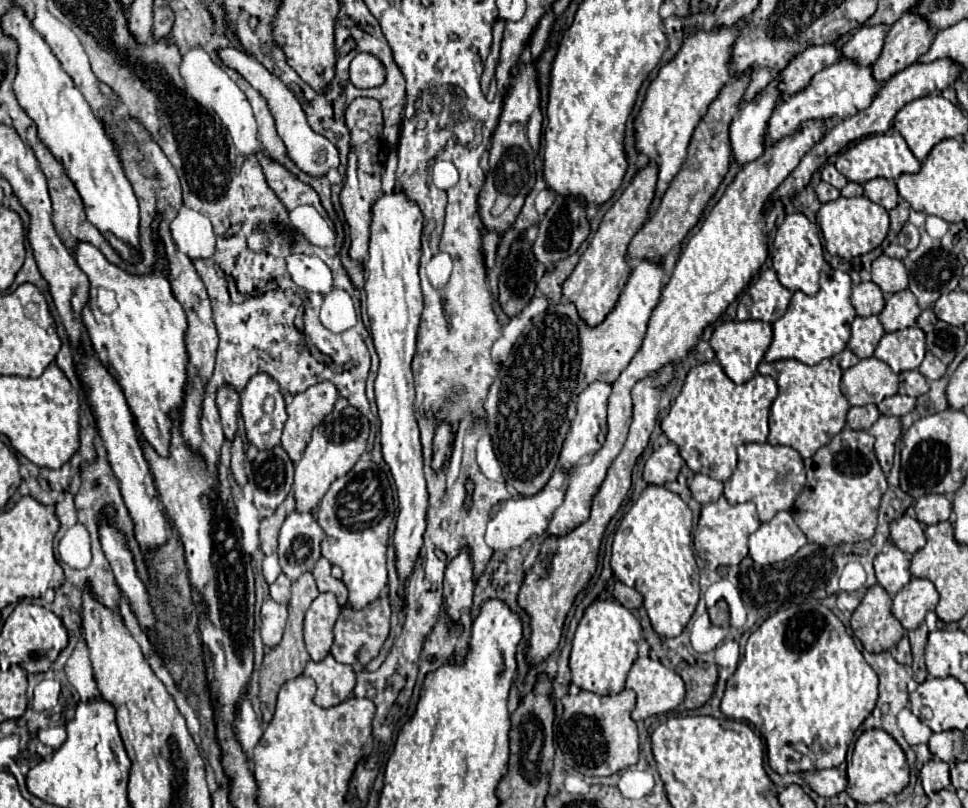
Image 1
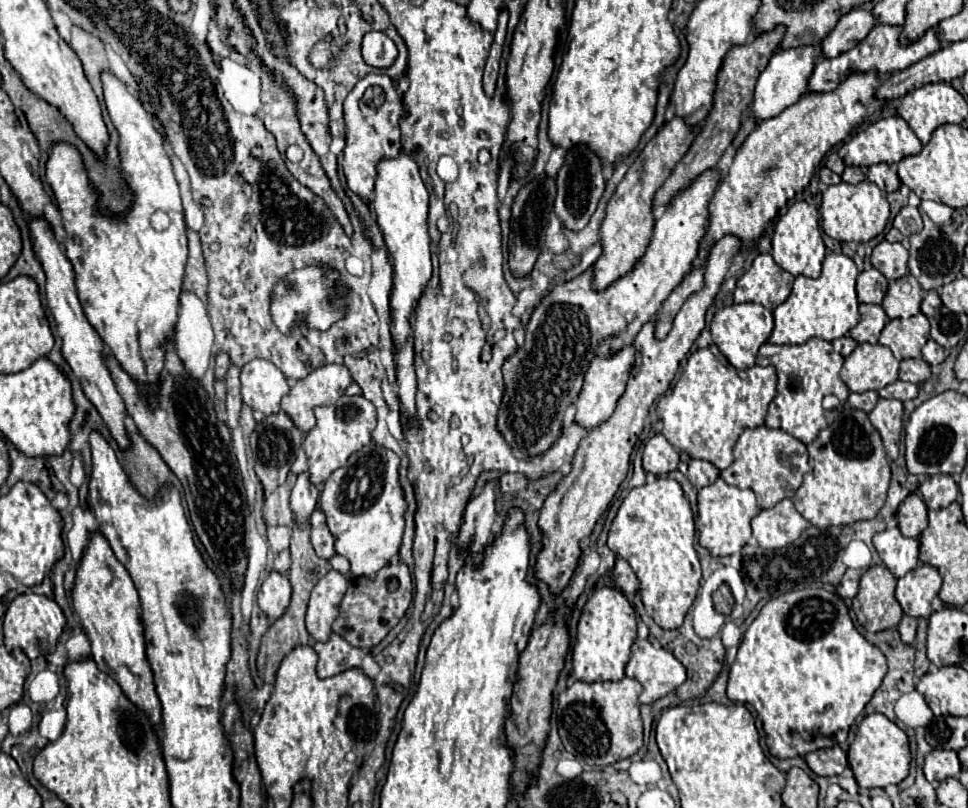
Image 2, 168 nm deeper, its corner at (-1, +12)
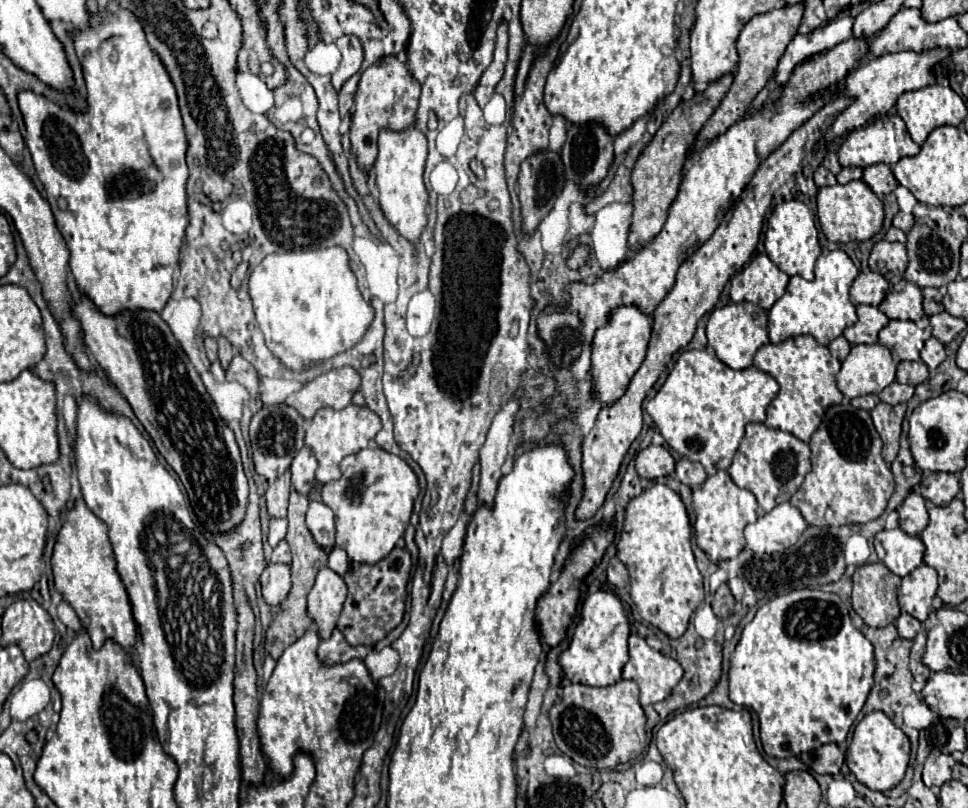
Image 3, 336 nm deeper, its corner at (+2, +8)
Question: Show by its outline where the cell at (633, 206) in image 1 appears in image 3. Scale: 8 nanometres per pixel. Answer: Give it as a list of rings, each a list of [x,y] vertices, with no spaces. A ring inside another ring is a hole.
[[[730,72],[722,76],[720,80],[712,82],[704,92],[694,94],[686,102],[680,102],[674,108],[674,112],[664,120],[664,124],[660,126],[660,130],[656,132],[648,148],[642,152],[640,160],[636,162],[636,168],[632,170],[634,216],[632,216],[632,228],[630,228],[630,238],[628,238],[630,250],[638,250],[638,246],[644,246],[662,230],[666,216],[668,216],[668,208],[674,202],[680,182],[682,182],[682,168],[686,162],[686,154],[694,148],[696,136],[706,124],[706,120],[710,118],[710,114],[720,106],[720,100],[724,98],[724,94],[728,92],[732,84],[732,78],[734,74]]]

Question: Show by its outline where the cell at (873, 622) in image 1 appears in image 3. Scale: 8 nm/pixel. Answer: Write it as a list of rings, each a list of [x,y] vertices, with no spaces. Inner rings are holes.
[[[882,562],[858,566],[852,584],[852,608],[868,626],[882,628],[900,616],[896,600],[900,578]]]

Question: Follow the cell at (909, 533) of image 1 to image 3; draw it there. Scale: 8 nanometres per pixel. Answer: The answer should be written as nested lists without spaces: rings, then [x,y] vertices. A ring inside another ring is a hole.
[[[912,492],[902,506],[898,508],[900,514],[900,528],[904,532],[908,532],[910,536],[920,534],[926,526],[928,526],[928,510],[926,510],[926,502],[918,492]]]

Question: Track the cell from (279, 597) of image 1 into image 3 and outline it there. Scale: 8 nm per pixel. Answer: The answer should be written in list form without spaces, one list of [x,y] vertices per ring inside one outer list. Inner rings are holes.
[[[286,540],[278,542],[278,546],[274,546],[272,552],[272,562],[282,562],[282,564],[290,564],[290,546]]]

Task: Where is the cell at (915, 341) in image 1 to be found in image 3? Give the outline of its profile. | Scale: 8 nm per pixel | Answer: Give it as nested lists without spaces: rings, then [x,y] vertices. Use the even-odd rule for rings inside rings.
[[[924,316],[916,322],[890,320],[888,326],[880,330],[878,342],[892,352],[894,362],[920,360],[920,351],[931,336],[929,318]]]

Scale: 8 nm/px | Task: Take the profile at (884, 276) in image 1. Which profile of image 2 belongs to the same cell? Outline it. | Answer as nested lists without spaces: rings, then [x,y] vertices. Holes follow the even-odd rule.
[[[879,242],[875,248],[873,248],[873,254],[871,254],[871,264],[881,272],[885,274],[889,280],[897,280],[897,278],[903,278],[907,274],[907,250],[895,242]]]

